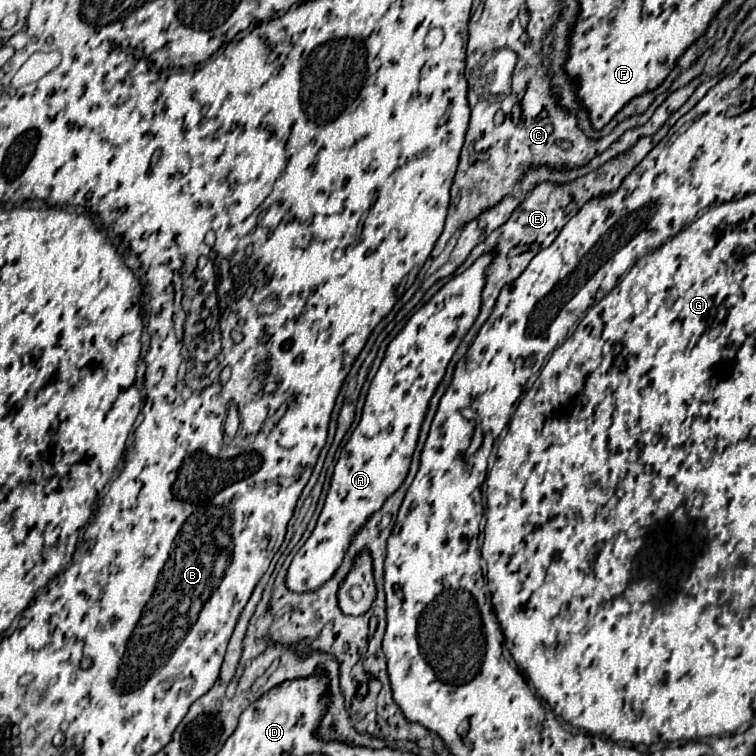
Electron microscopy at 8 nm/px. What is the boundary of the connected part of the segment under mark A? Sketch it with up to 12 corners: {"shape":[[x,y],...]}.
{"shape":[[484,254],[388,344],[286,586],[322,586],[404,482]]}

